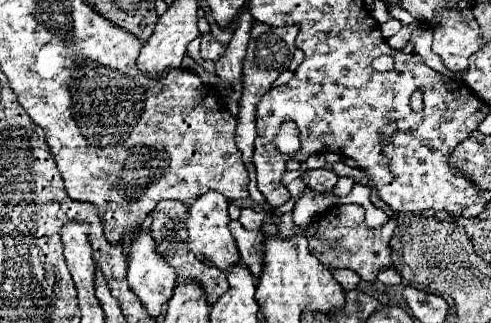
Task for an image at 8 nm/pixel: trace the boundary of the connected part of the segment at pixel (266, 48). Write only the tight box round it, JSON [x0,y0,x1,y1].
[235,23,297,205]

